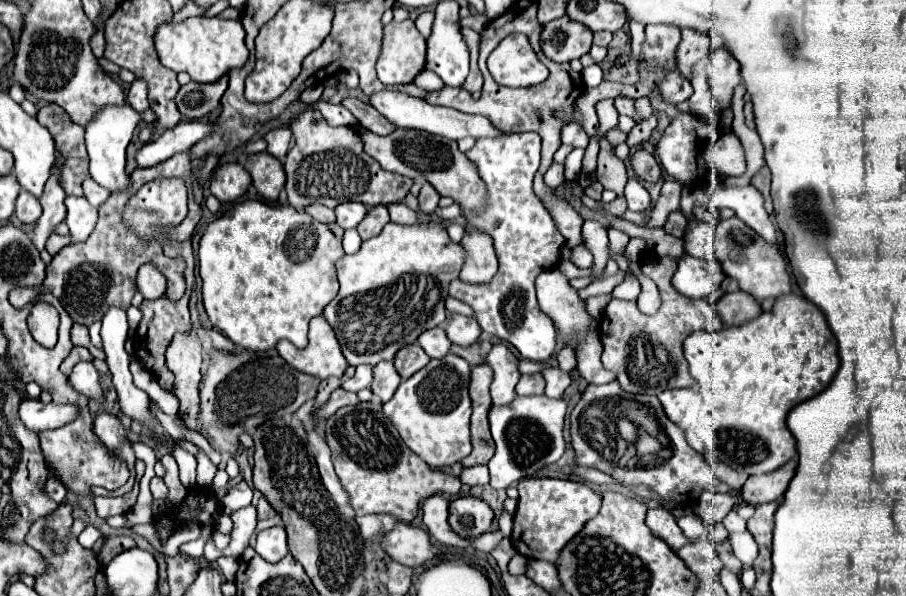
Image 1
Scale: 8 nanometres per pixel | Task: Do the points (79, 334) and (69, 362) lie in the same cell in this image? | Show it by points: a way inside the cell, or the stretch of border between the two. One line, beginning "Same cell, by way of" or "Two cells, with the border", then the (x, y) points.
Two cells, with the border (74, 346), (84, 346), (85, 348), (87, 348), (87, 350), (89, 350), (89, 352), (94, 356), (94, 358)

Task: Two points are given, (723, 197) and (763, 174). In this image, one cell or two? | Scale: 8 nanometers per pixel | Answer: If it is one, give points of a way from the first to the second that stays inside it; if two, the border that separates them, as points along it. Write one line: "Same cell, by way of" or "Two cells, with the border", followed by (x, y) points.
Two cells, with the border (750, 185), (756, 186), (761, 191), (761, 194), (763, 194), (765, 199), (765, 208)

